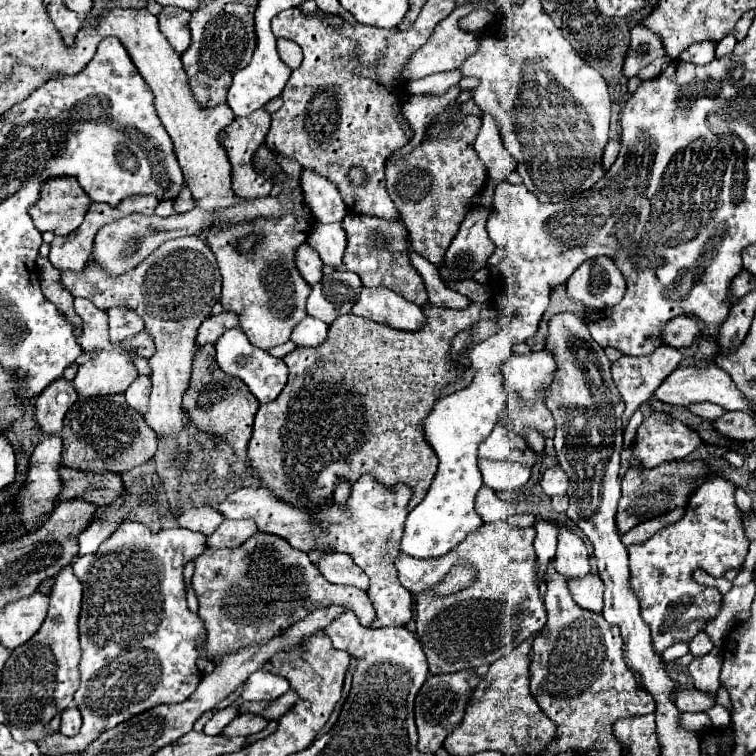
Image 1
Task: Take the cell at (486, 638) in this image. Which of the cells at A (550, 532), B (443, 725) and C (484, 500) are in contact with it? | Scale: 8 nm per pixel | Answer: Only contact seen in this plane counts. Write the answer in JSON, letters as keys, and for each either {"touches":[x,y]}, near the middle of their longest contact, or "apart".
{"A":{"touches":[535,553]},"B":{"touches":[449,673]},"C":{"touches":[495,521]}}

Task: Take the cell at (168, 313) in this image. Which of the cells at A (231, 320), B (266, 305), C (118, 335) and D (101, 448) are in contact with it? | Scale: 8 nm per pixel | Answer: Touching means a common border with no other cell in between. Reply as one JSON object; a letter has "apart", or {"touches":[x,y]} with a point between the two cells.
{"A":{"touches":[199,328]},"B":{"touches":[218,268]},"C":{"touches":[132,310]},"D":{"touches":[150,427]}}

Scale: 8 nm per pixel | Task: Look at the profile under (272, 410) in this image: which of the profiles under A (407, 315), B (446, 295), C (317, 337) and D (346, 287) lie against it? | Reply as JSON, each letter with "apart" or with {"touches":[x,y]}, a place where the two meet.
{"A":{"touches":[394,327]},"B":{"touches":[447,308]},"C":{"touches":[316,345]},"D":{"touches":[339,315]}}

